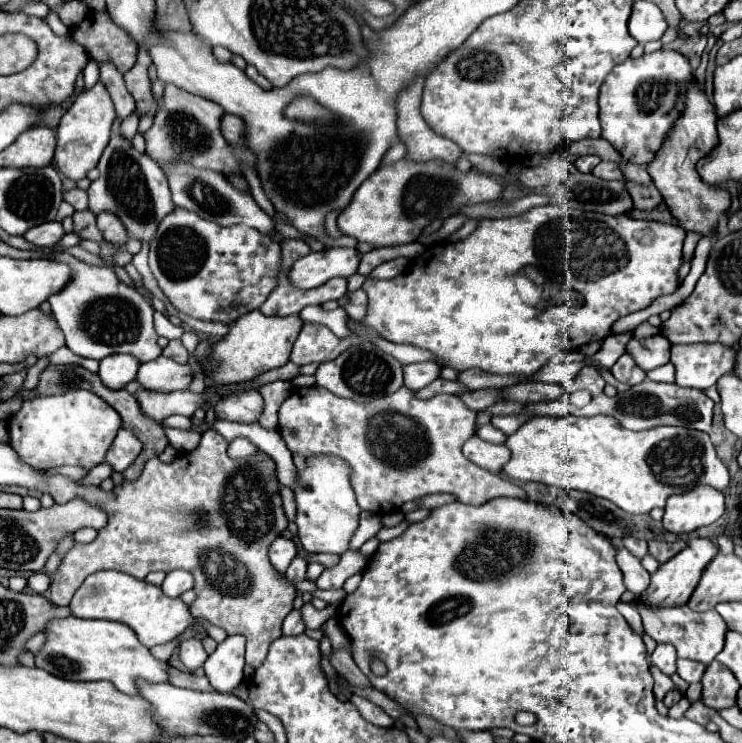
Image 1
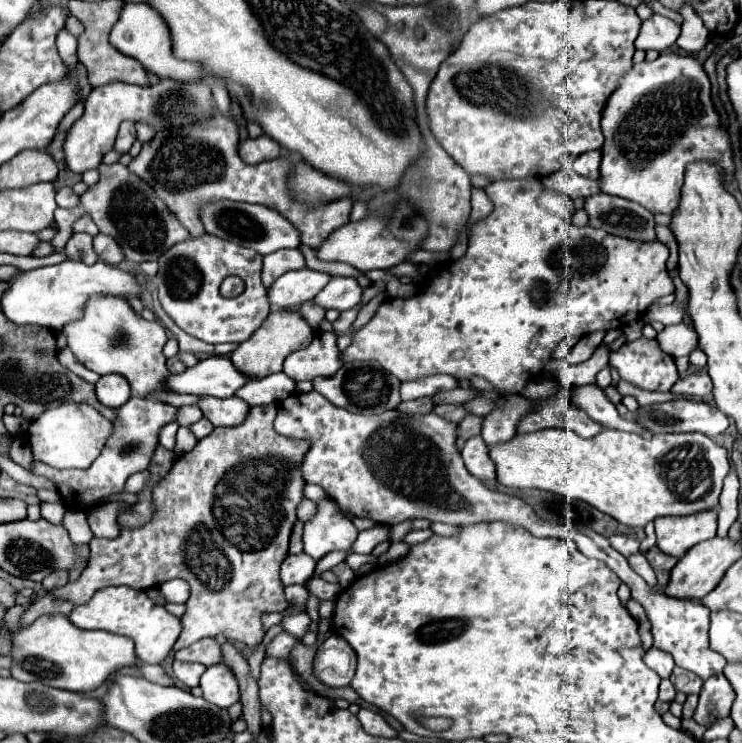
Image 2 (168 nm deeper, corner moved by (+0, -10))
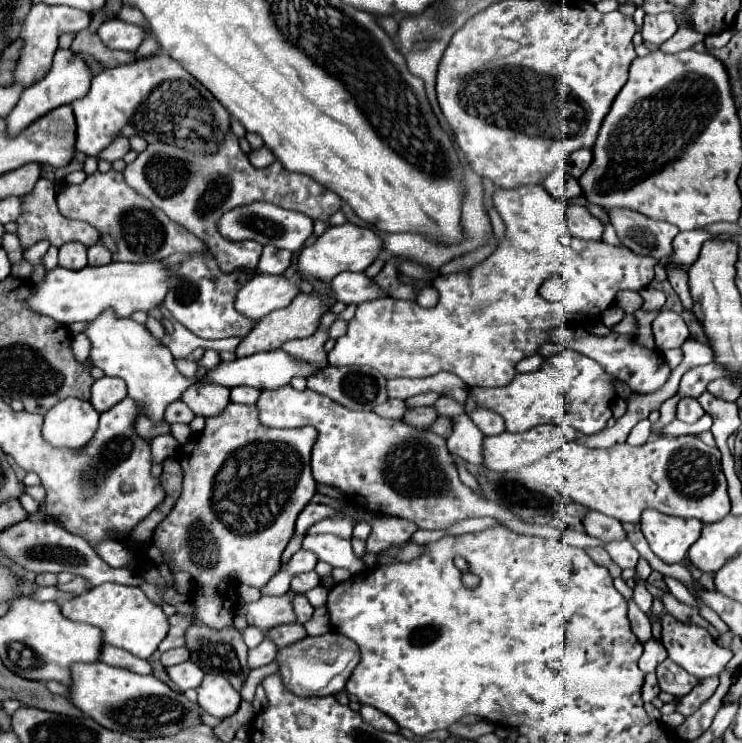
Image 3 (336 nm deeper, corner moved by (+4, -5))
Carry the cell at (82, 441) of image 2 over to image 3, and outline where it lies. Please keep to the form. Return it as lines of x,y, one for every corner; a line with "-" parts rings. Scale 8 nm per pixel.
65,398
45,414
43,438
57,448
81,448
93,438
97,422
99,414
91,402

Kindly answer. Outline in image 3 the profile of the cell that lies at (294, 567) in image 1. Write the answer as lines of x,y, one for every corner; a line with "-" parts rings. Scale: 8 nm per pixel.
297,594
295,600
293,600
293,606
295,606
295,614
297,614
297,622
299,624
305,624
311,616
313,616
313,606
309,604
309,600
303,596
303,594

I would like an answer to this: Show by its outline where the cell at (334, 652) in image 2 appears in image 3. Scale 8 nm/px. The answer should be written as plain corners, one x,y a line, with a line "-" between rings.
327,632
323,636
305,636
285,648
277,650
277,664
283,684
297,696
335,696
341,692
361,660
359,646
339,632

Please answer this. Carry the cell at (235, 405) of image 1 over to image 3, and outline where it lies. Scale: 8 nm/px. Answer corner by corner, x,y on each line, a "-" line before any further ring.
193,382
181,396
181,400
197,414
197,416
217,416
223,406
229,404
229,388
217,386
211,382

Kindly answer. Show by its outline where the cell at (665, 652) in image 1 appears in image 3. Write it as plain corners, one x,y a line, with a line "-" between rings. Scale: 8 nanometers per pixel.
647,640
645,644
643,644
643,656
639,658
639,668
643,670
643,672
653,672
665,658
667,658
667,654
665,654
665,646
661,644
661,642
657,642
657,640

